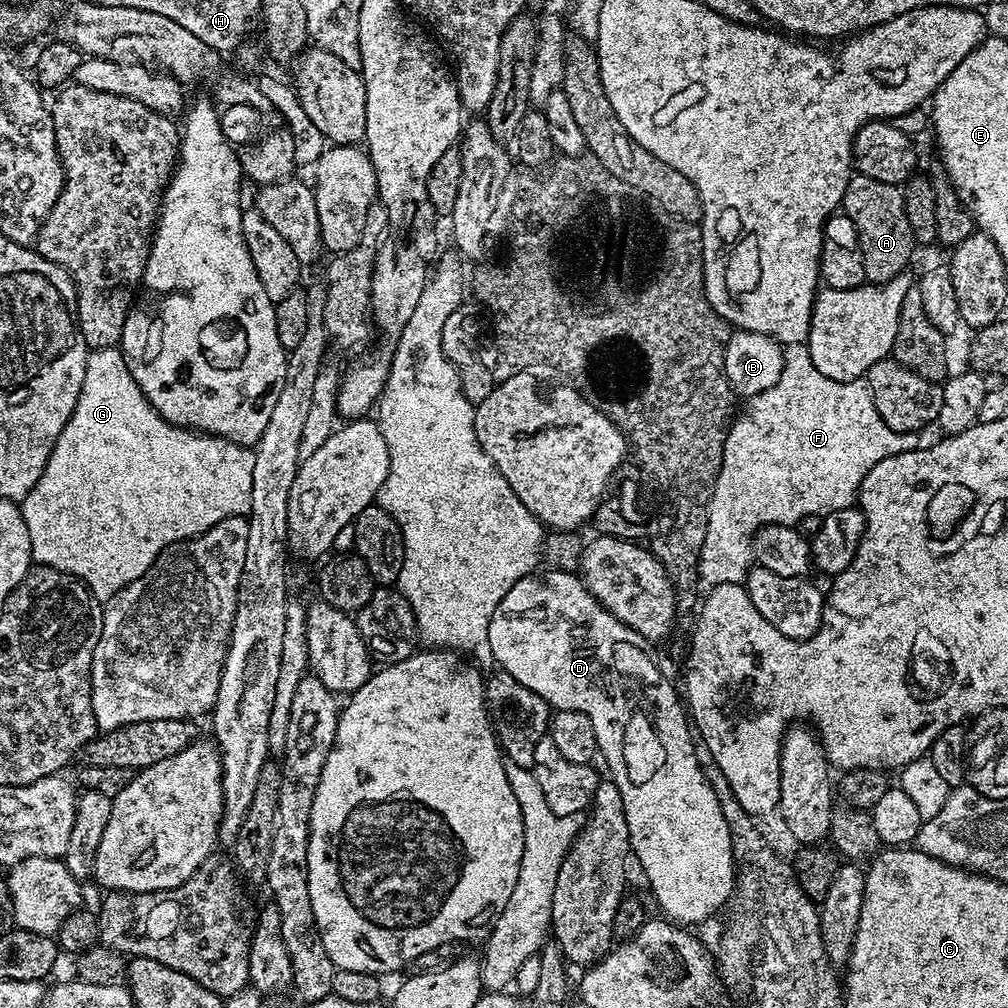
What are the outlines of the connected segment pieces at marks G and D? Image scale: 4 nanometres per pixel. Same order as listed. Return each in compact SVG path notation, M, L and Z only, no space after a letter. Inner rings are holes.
M119 347L101 348L89 351L86 370L82 378L82 386L78 400L66 422L62 434L58 434L58 442L54 442L54 450L38 478L38 482L27 492L22 501L24 521L30 534L32 559L37 565L53 568L64 572L67 576L74 576L81 584L87 586L92 599L105 602L112 595L118 593L130 582L142 578L146 570L155 563L156 556L164 548L172 544L181 544L183 540L194 540L204 532L209 531L216 524L220 524L232 517L243 517L252 510L252 470L249 461L236 460L236 456L229 450L228 441L214 436L200 435L192 430L177 428L175 424L167 424L140 392L128 368L124 365L124 353Z
M548 570L545 576L531 576L525 574L521 576L518 582L514 582L514 586L510 586L510 590L506 594L506 598L502 598L502 602L498 602L498 610L494 610L494 618L490 618L490 630L488 631L488 647L487 651L492 652L494 659L500 663L499 667L503 671L510 673L518 682L522 682L522 686L526 686L526 690L530 690L534 694L538 694L553 709L565 712L566 710L574 710L586 714L586 718L590 718L590 726L594 726L594 734L596 735L596 747L599 755L604 756L607 763L606 768L609 773L618 768L636 768L638 772L652 772L652 756L660 752L658 744L664 742L694 742L694 736L688 731L687 726L680 721L680 708L676 704L676 692L671 685L668 684L664 677L662 668L659 668L642 649L639 644L642 643L641 637L636 629L628 627L624 621L619 620L617 616L612 615L591 592L585 588L581 579L572 577L573 573L568 570Z

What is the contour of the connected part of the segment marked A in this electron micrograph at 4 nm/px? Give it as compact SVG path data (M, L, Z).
M853 175L846 186L842 212L854 222L862 246L862 258L868 264L903 264L907 269L913 263L912 251L917 251L918 245L906 216L904 193L896 187L890 180Z

